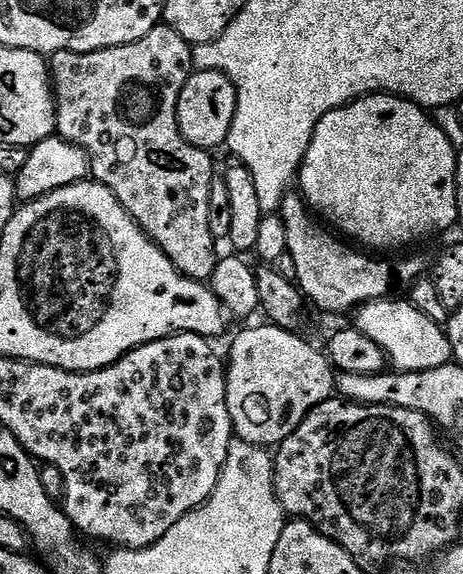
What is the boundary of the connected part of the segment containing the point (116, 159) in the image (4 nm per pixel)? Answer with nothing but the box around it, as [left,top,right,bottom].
[48,23,220,281]

